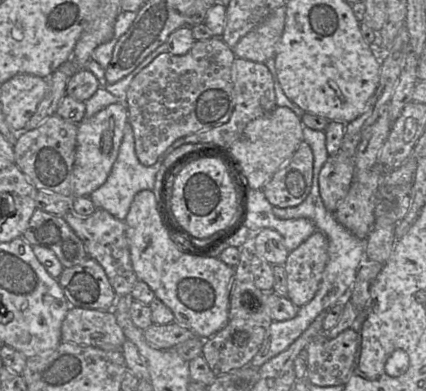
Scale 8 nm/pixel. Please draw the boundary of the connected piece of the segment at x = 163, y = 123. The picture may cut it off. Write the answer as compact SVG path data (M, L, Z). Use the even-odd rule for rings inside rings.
M221 37L197 40L185 55L160 54L132 80L125 105L134 132L135 153L142 165L154 165L177 139L229 121L234 110L235 59L233 48Z

